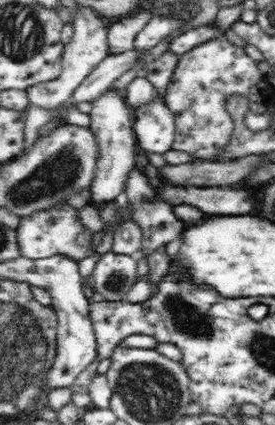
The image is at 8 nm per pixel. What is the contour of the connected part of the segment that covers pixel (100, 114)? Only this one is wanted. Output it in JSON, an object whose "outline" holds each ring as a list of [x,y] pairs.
{"outline":[[[107,91],[92,102],[90,129],[97,141],[98,158],[96,158],[96,173],[89,185],[89,204],[102,208],[107,203],[117,202],[125,197],[128,179],[136,169],[136,132],[134,132],[131,110],[125,104],[123,93]]]}

